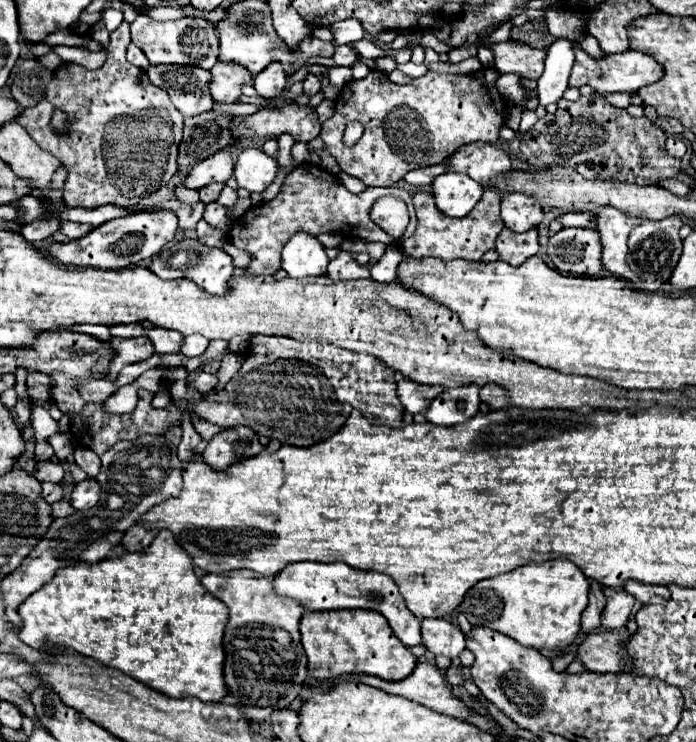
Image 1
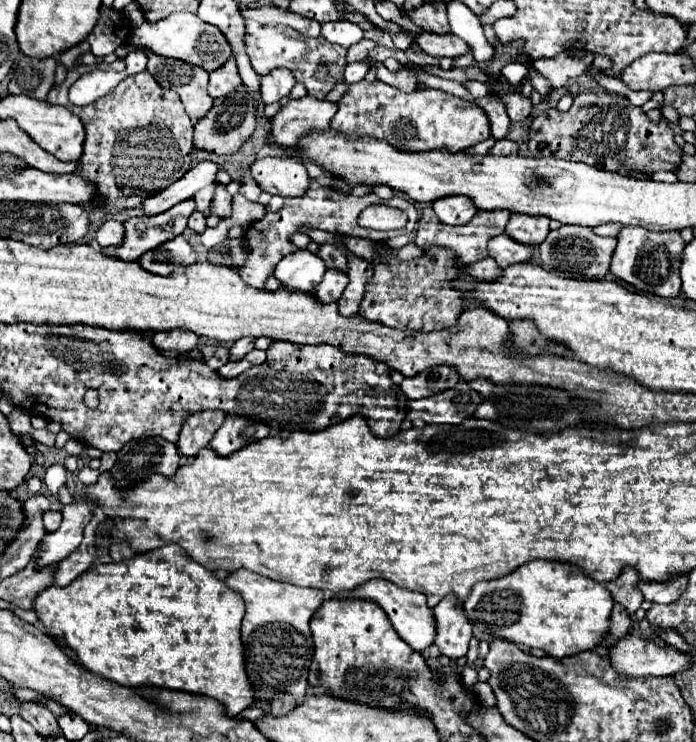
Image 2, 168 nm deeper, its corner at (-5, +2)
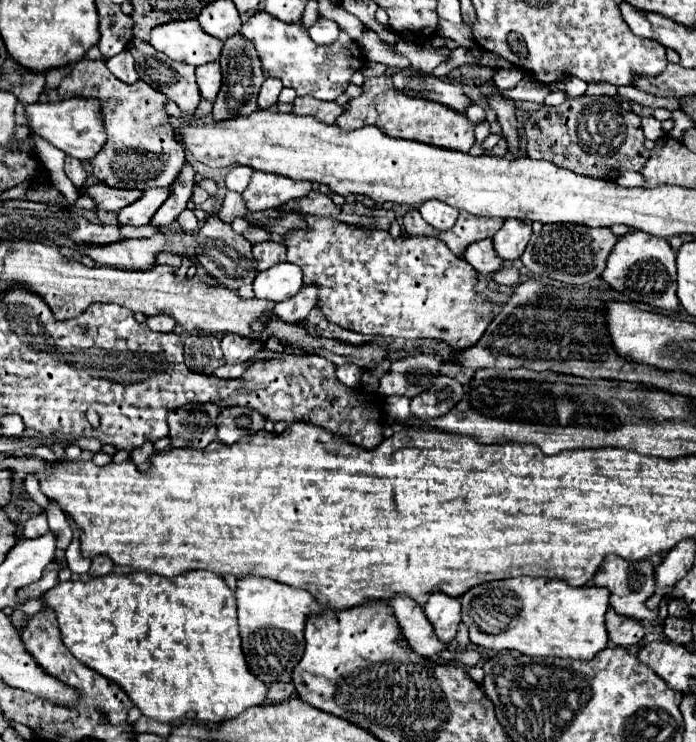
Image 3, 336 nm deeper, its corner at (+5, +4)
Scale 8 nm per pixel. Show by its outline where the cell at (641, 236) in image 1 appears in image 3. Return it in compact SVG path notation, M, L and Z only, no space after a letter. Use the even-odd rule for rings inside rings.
M633 230L631 234L619 238L617 246L609 254L603 280L633 302L649 304L661 310L675 310L679 306L675 280L675 252L671 250L667 240L649 236L641 230Z

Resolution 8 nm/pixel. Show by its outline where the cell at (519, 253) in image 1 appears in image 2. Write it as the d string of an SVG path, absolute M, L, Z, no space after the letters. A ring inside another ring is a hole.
M499 234L499 236L491 238L487 250L499 268L507 268L511 264L531 260L535 246L523 246L521 242L515 242L511 236Z

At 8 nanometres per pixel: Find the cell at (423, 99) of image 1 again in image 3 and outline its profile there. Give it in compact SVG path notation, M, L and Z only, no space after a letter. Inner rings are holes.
M385 76L377 78L365 78L363 84L363 96L353 98L345 106L345 114L337 118L337 124L343 130L357 130L363 126L377 126L383 134L393 136L393 138L405 138L405 140L415 140L423 144L431 144L437 148L445 150L459 150L459 152L469 152L469 148L475 142L475 132L473 124L465 114L453 112L445 108L443 104L429 102L423 98L409 98L403 92L397 92L389 82L385 82Z

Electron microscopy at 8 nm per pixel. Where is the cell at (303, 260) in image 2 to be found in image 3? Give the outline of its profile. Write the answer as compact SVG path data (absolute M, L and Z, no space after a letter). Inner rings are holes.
M281 262L265 272L259 272L253 282L255 298L283 302L295 296L303 286L303 272L295 264Z

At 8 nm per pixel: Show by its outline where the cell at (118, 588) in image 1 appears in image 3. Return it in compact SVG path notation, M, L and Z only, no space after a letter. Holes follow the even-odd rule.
M193 570L177 578L151 572L111 572L89 582L69 580L57 584L41 600L47 608L55 610L63 644L69 652L85 666L119 684L147 718L159 722L171 722L175 718L223 722L267 700L269 688L249 672L241 650L235 594L213 572Z

